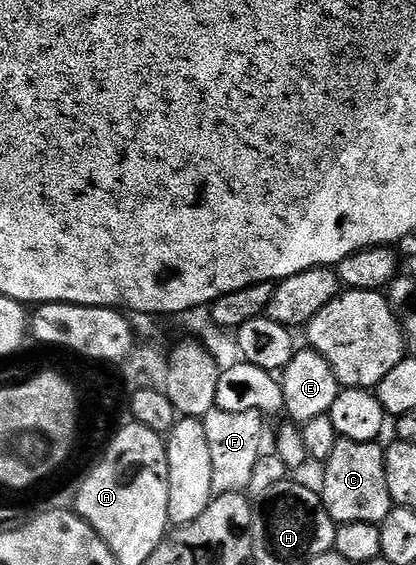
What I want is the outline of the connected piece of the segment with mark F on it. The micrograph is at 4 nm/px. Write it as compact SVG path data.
M217 408L202 416L207 443L213 460L213 492L218 496L239 495L248 490L256 461L261 456L261 439L266 416L260 410L228 413Z

